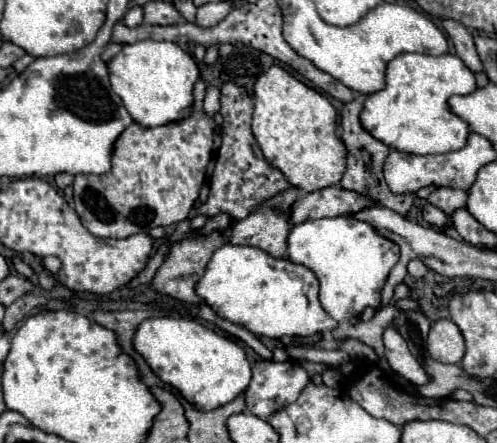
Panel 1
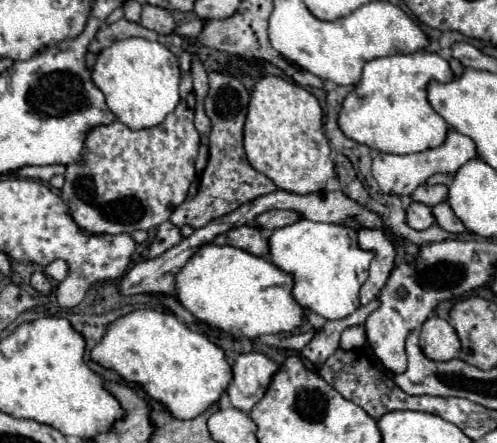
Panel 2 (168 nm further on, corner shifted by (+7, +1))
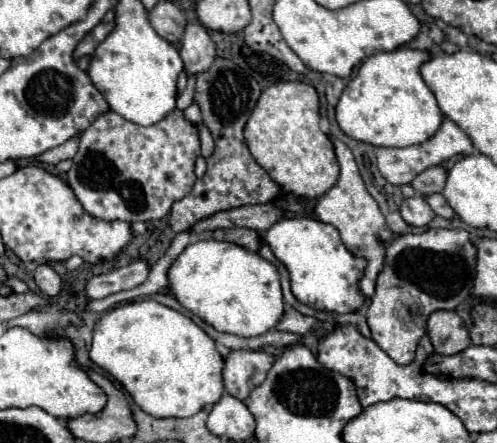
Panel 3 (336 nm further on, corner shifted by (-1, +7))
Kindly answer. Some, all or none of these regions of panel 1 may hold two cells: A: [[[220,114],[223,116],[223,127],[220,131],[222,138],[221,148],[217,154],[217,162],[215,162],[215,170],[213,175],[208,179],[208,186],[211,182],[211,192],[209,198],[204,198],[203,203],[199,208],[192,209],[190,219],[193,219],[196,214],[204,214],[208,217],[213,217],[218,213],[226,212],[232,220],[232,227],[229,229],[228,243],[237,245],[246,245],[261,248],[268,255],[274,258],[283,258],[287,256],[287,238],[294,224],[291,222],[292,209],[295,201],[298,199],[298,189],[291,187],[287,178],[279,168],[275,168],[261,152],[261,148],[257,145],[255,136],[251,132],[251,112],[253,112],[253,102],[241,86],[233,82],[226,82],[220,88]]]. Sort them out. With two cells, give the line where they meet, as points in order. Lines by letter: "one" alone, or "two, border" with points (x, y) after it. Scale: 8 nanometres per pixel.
A: two, border (290, 187), (265, 199), (244, 217), (233, 222)

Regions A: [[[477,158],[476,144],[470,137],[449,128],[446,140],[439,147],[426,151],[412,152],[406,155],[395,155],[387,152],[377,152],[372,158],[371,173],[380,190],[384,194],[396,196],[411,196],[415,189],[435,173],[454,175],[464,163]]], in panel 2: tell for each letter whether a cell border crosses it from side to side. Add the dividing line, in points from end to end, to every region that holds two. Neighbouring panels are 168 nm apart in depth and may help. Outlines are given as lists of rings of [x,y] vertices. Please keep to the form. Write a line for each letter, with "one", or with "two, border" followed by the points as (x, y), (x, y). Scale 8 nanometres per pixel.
A: one

